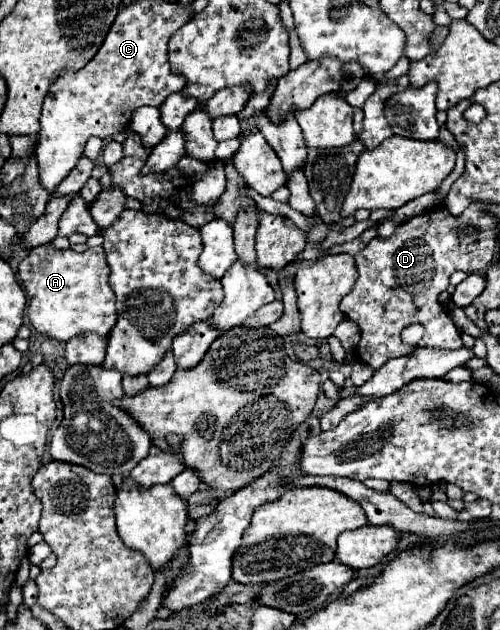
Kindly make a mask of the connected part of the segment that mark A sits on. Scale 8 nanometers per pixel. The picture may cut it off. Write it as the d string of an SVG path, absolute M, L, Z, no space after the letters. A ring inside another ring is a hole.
M39 245L19 263L19 279L27 291L27 315L31 325L59 341L69 341L75 335L95 331L109 335L117 321L115 295L109 287L109 265L103 247L89 247L83 253L73 249L55 249L53 245Z

